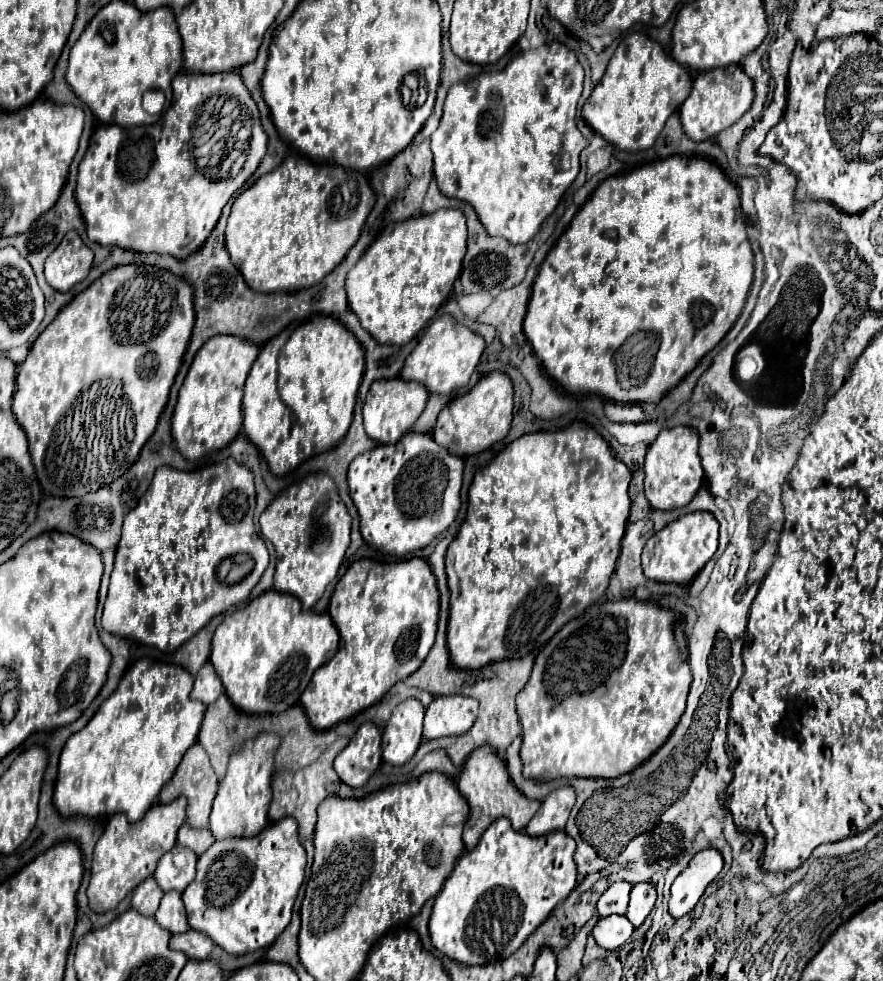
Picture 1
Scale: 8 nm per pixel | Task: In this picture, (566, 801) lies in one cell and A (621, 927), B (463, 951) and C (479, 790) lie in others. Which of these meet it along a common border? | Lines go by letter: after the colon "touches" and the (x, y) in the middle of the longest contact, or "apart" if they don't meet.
A: apart
B: touches (542, 834)
C: touches (533, 816)

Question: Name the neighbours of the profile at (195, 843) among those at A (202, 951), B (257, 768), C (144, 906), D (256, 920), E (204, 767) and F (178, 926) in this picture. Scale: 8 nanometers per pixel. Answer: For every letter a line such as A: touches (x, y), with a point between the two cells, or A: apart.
A: apart
B: touches (212, 834)
C: apart
D: touches (208, 848)
E: touches (195, 828)
F: apart

